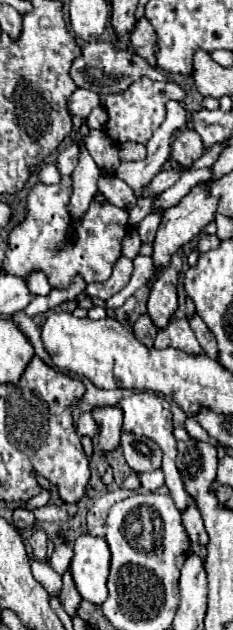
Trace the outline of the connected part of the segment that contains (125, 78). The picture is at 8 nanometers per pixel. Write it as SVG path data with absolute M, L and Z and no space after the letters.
M102 40L88 42L82 48L82 56L78 60L74 60L74 64L72 64L72 78L76 80L76 86L94 90L100 96L108 96L108 94L114 94L114 92L124 92L124 90L128 90L128 86L134 80L138 80L142 76L148 76L150 80L162 80L162 82L170 80L162 70L152 68L142 56L138 56L134 52L128 52L128 50L122 50L116 44L102 42Z

